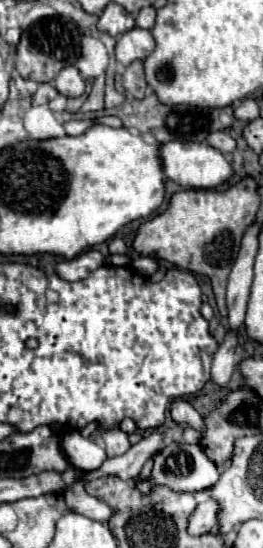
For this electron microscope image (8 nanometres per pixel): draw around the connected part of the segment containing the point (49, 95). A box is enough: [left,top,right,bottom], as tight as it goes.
[32,83,58,105]

